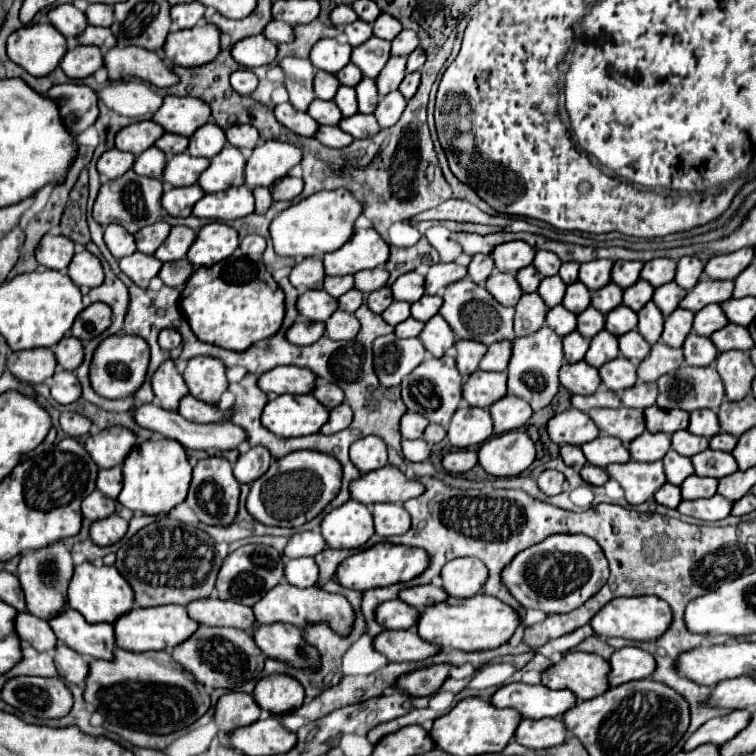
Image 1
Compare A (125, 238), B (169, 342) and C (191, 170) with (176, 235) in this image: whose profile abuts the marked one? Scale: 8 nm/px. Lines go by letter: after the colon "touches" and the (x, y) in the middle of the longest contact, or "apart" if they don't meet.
A: apart
B: apart
C: apart

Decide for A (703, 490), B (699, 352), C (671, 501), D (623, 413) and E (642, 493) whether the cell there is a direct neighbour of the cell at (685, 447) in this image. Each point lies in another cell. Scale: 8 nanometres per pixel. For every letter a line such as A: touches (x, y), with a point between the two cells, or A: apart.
A: apart
B: apart
C: apart
D: apart
E: apart

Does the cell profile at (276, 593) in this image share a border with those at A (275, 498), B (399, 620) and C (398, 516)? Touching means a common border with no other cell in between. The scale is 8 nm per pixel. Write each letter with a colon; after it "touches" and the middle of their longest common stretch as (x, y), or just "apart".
A: apart
B: apart
C: apart

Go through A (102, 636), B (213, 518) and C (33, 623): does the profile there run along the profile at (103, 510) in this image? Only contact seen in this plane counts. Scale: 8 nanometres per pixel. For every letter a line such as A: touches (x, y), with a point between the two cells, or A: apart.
A: apart
B: apart
C: apart

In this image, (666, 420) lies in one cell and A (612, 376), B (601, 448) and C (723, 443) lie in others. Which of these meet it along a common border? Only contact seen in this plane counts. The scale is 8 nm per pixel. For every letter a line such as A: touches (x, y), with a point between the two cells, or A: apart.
A: apart
B: apart
C: apart

